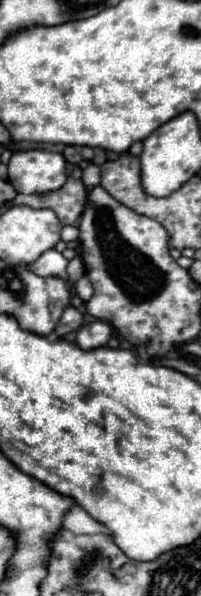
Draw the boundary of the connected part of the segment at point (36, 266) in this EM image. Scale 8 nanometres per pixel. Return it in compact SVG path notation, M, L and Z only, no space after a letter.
M49 249L49 251L45 251L35 263L27 265L27 269L33 271L35 275L39 275L39 277L59 277L59 279L67 281L67 285L69 285L67 263L69 263L69 261L67 261L59 251Z

